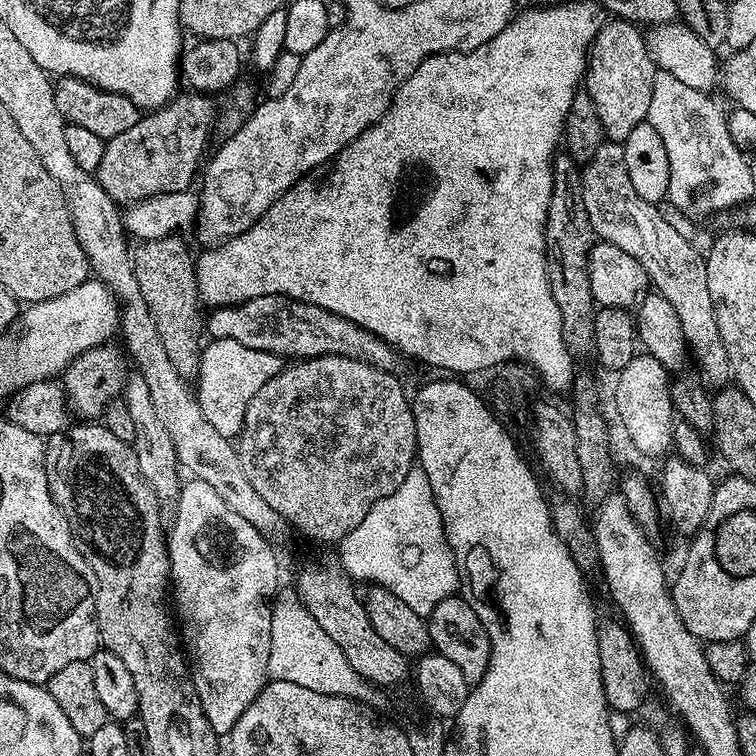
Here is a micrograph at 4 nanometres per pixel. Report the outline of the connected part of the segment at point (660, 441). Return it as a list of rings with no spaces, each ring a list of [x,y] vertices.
[[[638,354],[615,377],[614,400],[622,428],[631,444],[646,456],[663,457],[672,445],[676,411],[672,402],[672,380],[668,369],[647,354]]]

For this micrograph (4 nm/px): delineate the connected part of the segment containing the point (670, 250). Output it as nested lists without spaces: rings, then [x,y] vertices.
[[[605,142],[600,144],[598,150],[594,150],[594,158],[590,158],[587,164],[583,165],[580,177],[582,178],[582,202],[586,202],[586,214],[590,214],[590,226],[592,227],[593,233],[595,233],[603,243],[618,246],[618,250],[626,250],[626,254],[630,254],[634,258],[638,258],[638,262],[642,262],[642,266],[648,274],[651,287],[655,289],[659,295],[664,296],[666,302],[670,302],[670,306],[674,306],[674,311],[678,314],[678,322],[682,322],[684,341],[687,342],[695,360],[697,358],[700,364],[700,370],[705,376],[703,376],[703,379],[707,381],[709,385],[712,383],[714,386],[713,389],[719,390],[725,387],[725,385],[733,379],[732,367],[730,366],[730,358],[726,354],[726,346],[722,346],[722,334],[718,334],[718,318],[714,314],[714,302],[710,298],[710,286],[706,286],[706,259],[702,255],[702,252],[699,252],[699,250],[695,248],[697,245],[693,243],[693,241],[682,238],[682,236],[662,218],[662,215],[658,214],[656,205],[646,202],[646,198],[640,197],[638,190],[634,190],[634,182],[630,182],[630,170],[626,170],[626,154],[624,153],[623,143]]]

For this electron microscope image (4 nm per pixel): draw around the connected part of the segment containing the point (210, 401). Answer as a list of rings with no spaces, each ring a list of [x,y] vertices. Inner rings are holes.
[[[211,339],[205,345],[196,379],[197,400],[207,422],[223,437],[231,440],[239,437],[244,424],[236,424],[236,416],[240,416],[240,421],[245,422],[246,408],[250,404],[250,399],[254,398],[264,385],[256,384],[256,380],[252,380],[252,372],[272,372],[275,377],[280,372],[281,368],[268,368],[268,364],[252,364],[256,356],[266,356],[268,353],[253,350],[233,339]],[[236,380],[244,380],[244,400],[236,396]]]

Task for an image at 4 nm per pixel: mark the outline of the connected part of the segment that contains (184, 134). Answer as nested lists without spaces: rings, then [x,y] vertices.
[[[191,90],[185,93],[141,115],[130,130],[107,141],[106,154],[102,154],[102,162],[94,175],[102,190],[106,190],[117,205],[124,206],[133,200],[145,200],[167,192],[187,192],[193,187],[192,179],[195,176],[197,179],[205,159],[208,131],[218,124],[218,104],[211,95]]]

